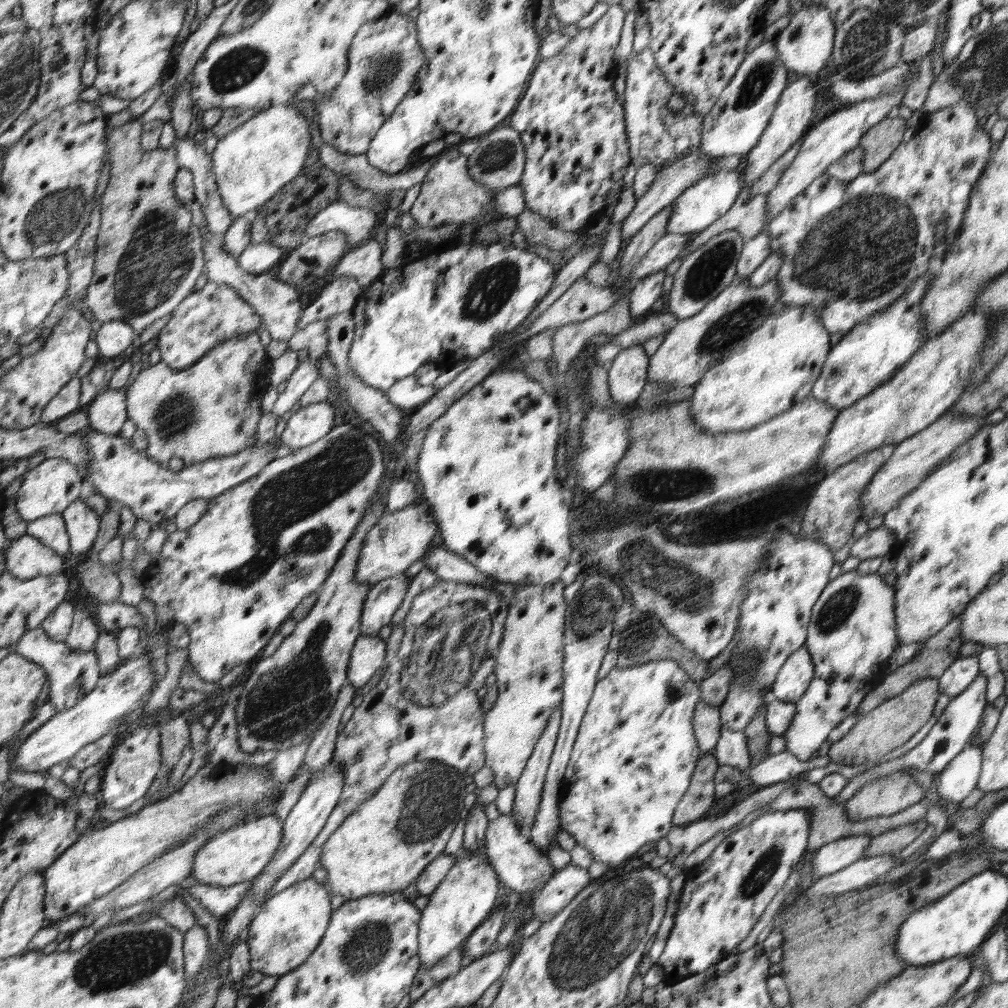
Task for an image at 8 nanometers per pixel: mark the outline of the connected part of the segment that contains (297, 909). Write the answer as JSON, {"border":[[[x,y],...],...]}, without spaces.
{"border":[[[310,877],[266,900],[251,926],[246,929],[244,937],[249,944],[251,970],[280,977],[300,966],[314,952],[332,916],[330,887],[327,883],[318,883]]]}

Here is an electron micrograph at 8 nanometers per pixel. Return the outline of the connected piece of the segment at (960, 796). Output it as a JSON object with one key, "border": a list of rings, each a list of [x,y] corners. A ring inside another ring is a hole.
{"border":[[[966,745],[940,772],[936,782],[937,795],[946,802],[962,802],[979,786],[982,757],[980,747]]]}

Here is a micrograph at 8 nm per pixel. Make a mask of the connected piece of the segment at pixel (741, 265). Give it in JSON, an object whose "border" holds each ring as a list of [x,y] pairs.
{"border":[[[762,230],[759,236],[746,242],[746,246],[743,247],[743,252],[738,260],[735,280],[749,278],[770,254],[770,235],[766,230]]]}

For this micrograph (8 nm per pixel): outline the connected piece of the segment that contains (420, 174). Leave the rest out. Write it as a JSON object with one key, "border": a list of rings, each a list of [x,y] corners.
{"border":[[[330,145],[318,149],[320,162],[337,176],[347,176],[360,190],[370,190],[382,196],[388,196],[394,190],[406,190],[414,184],[421,184],[424,176],[436,164],[434,160],[418,163],[411,170],[404,170],[396,175],[386,175],[382,170],[370,166],[367,154],[342,153]]]}

